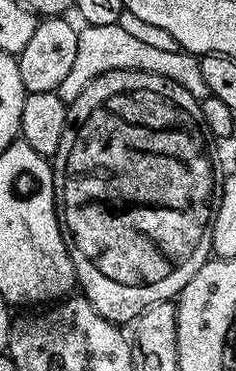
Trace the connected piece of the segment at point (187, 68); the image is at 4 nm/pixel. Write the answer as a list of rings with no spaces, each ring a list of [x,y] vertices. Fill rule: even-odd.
[[[84,24],[79,29],[77,39],[77,56],[73,58],[73,68],[61,79],[57,90],[60,99],[70,102],[81,95],[81,91],[97,75],[101,75],[110,69],[136,69],[137,71],[149,71],[153,75],[161,75],[189,91],[198,101],[203,101],[211,96],[209,87],[205,87],[205,78],[201,75],[199,57],[186,51],[164,51],[154,48],[136,36],[129,35],[119,25],[88,25]]]

